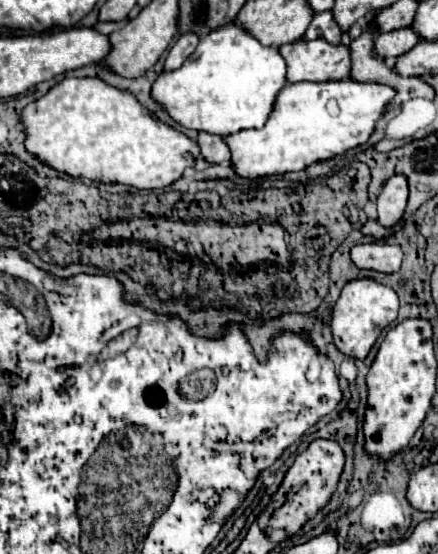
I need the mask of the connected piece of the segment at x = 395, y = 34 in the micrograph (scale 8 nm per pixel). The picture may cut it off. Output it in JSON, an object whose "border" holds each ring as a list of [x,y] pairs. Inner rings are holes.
{"border":[[[411,28],[393,30],[393,32],[385,32],[385,34],[377,34],[377,52],[381,52],[381,56],[385,56],[385,60],[397,58],[397,56],[405,54],[407,50],[411,50],[417,42],[421,42],[421,38]]]}

